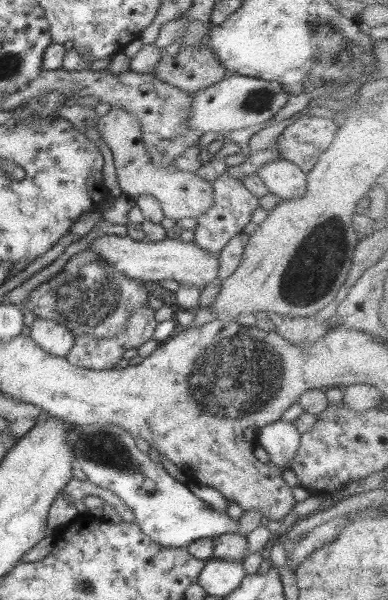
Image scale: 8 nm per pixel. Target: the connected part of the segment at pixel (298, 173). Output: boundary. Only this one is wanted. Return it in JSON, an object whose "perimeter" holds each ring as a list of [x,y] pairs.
{"perimeter":[[[283,159],[267,161],[257,167],[255,173],[268,192],[279,196],[283,201],[298,199],[307,188],[307,174],[295,164]]]}

